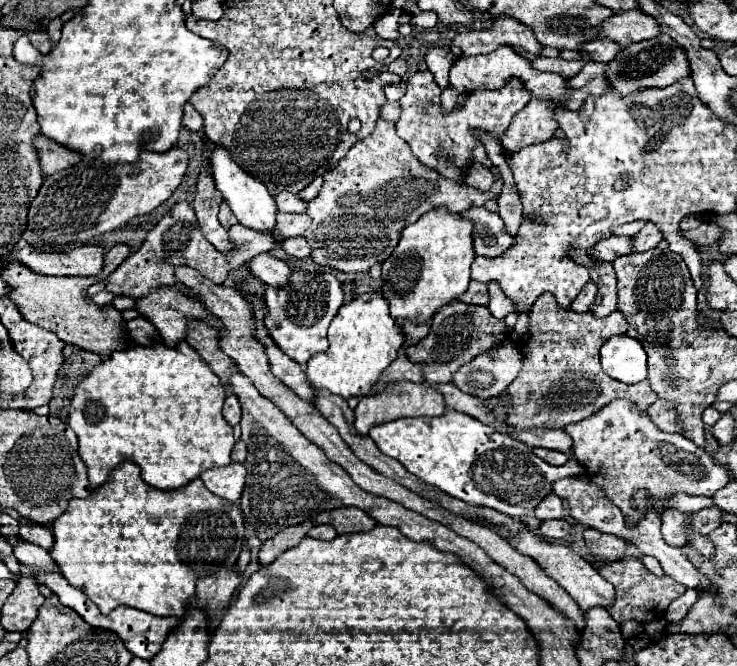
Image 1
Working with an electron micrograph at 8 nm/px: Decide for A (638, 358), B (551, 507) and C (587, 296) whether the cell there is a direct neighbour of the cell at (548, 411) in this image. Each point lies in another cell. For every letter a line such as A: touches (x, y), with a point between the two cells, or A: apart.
A: touches (605, 371)
B: apart
C: touches (579, 312)

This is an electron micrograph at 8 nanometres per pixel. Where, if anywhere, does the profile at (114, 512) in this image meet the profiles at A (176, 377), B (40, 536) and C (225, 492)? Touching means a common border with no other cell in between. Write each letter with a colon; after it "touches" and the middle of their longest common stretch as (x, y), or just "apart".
A: touches (143, 479)
B: touches (53, 542)
C: touches (215, 493)

